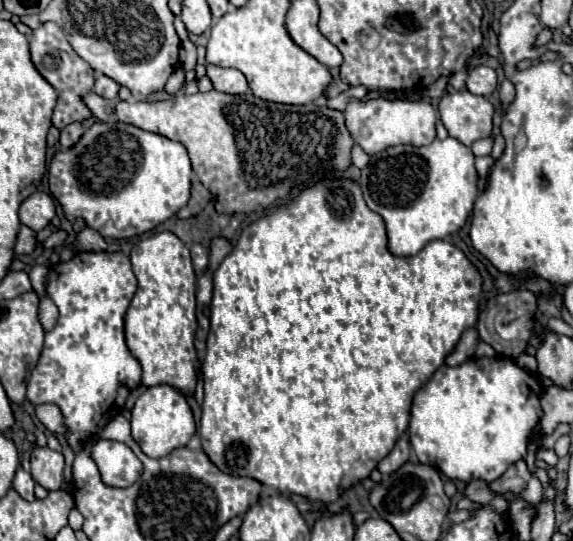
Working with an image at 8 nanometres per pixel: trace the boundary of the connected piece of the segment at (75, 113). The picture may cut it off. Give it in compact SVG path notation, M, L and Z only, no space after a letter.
M55 22L41 24L37 30L33 30L33 34L29 38L29 46L31 46L31 60L33 60L35 68L59 94L57 106L53 110L53 124L57 128L63 128L69 122L83 122L85 118L89 118L91 112L83 104L83 96L93 88L95 72L83 58L77 56L77 52L67 42L63 30Z

